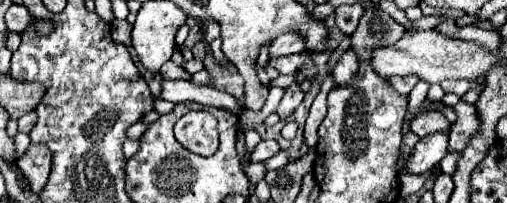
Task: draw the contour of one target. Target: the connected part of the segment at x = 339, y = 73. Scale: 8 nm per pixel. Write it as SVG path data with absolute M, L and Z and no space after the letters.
M346 50L338 58L338 62L336 62L334 70L332 70L336 86L344 86L356 72L358 72L358 58L356 58L356 54L352 50Z

